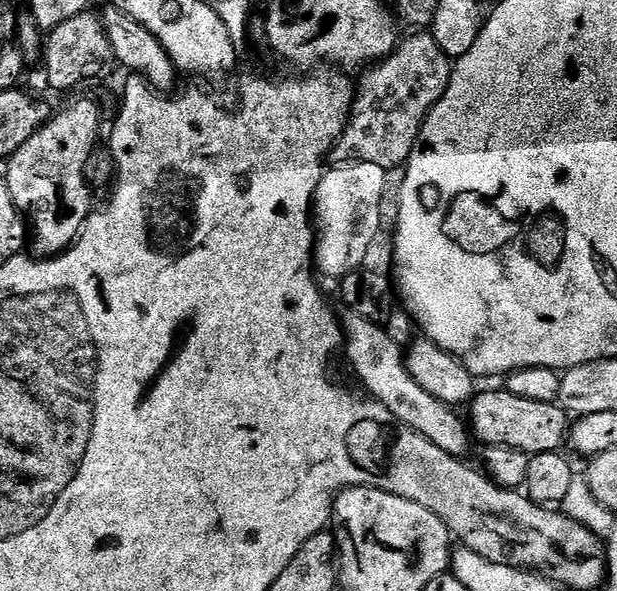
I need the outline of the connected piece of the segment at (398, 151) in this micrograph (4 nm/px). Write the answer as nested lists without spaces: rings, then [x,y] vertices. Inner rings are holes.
[[[411,33],[408,39],[406,36],[390,55],[368,66],[362,72],[363,80],[358,80],[355,100],[351,102],[351,114],[347,117],[347,127],[333,148],[336,160],[372,163],[381,165],[384,169],[402,168],[413,153],[413,145],[427,119],[427,114],[445,93],[452,70],[452,60],[448,59],[441,45],[437,45],[437,41],[430,33]]]

